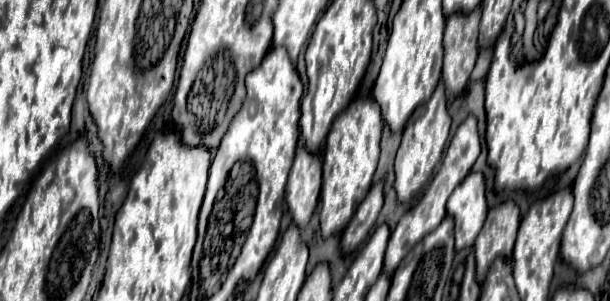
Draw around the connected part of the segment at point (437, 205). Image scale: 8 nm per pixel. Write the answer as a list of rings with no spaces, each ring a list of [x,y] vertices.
[[[467,116],[461,122],[461,126],[457,128],[455,136],[451,138],[451,144],[449,144],[449,148],[447,148],[447,152],[443,156],[443,162],[441,162],[437,174],[433,176],[433,180],[429,182],[429,186],[425,188],[423,196],[419,198],[419,202],[407,214],[401,216],[395,230],[391,232],[387,252],[385,252],[385,266],[383,266],[385,274],[391,276],[395,272],[395,268],[397,268],[397,264],[403,260],[405,252],[409,252],[409,248],[413,248],[413,244],[417,244],[425,234],[429,234],[433,228],[437,228],[437,224],[441,224],[441,220],[445,218],[445,204],[447,204],[451,192],[469,174],[469,170],[475,164],[479,152],[481,152],[481,144],[479,144],[479,134],[477,134],[477,120],[475,120],[475,116]]]

